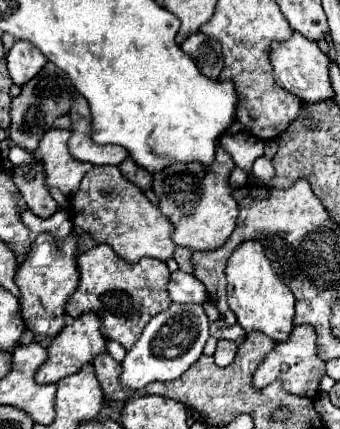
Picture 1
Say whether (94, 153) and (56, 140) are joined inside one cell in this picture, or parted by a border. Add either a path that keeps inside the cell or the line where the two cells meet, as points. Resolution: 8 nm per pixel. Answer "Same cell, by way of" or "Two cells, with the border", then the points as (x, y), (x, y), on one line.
Two cells, with the border (70, 129), (71, 136), (67, 143), (67, 147), (70, 151), (70, 154), (76, 160), (89, 162), (93, 165)

